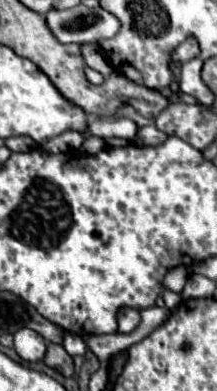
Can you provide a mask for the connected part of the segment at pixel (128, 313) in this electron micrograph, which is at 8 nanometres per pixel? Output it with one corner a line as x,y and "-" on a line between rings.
120,308
118,310
118,332
130,334
140,324
140,314
134,308

